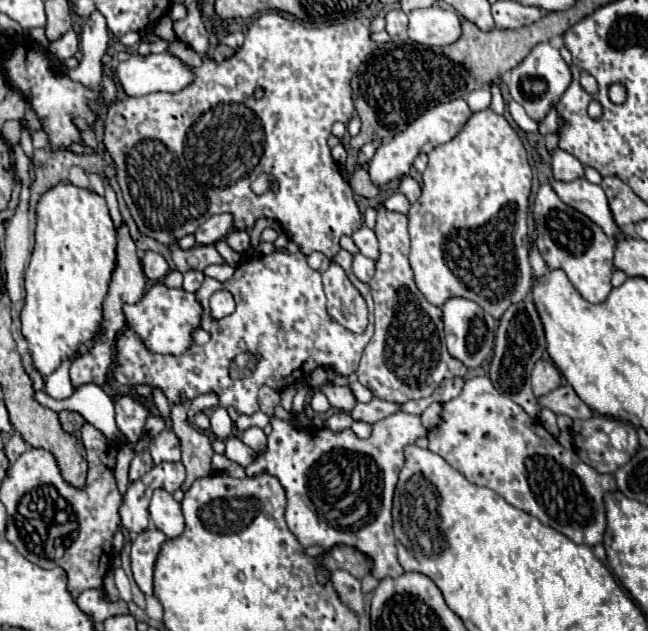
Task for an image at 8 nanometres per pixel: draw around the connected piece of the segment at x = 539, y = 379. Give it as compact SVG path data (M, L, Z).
M539 360L533 368L533 394L537 398L553 392L561 384L561 374L555 368L555 364L547 360Z

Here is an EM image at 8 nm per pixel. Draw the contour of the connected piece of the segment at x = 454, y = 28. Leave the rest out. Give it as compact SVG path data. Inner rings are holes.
M431 6L409 14L409 38L423 46L445 46L461 38L461 22L451 8Z

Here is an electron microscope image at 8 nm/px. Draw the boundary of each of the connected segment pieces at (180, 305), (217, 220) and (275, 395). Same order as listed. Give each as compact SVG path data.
M165 284L151 286L149 292L141 298L139 304L125 306L125 316L139 334L139 338L147 344L149 350L157 354L181 354L189 348L191 330L199 326L201 320L201 304L197 302L195 294L185 292L183 288L167 288Z
M217 214L211 216L207 222L203 222L197 232L195 232L195 240L197 244L205 246L205 244L215 244L219 240L223 240L231 228L233 228L233 218L229 218L229 214Z
M261 388L259 390L259 408L265 412L265 414L273 414L275 406L279 404L279 392L271 390L271 388Z

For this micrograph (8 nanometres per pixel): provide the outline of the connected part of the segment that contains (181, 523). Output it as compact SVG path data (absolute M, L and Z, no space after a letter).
M155 490L151 498L151 520L153 524L167 536L177 538L185 530L185 518L181 512L181 504L175 502L175 498L165 490Z

